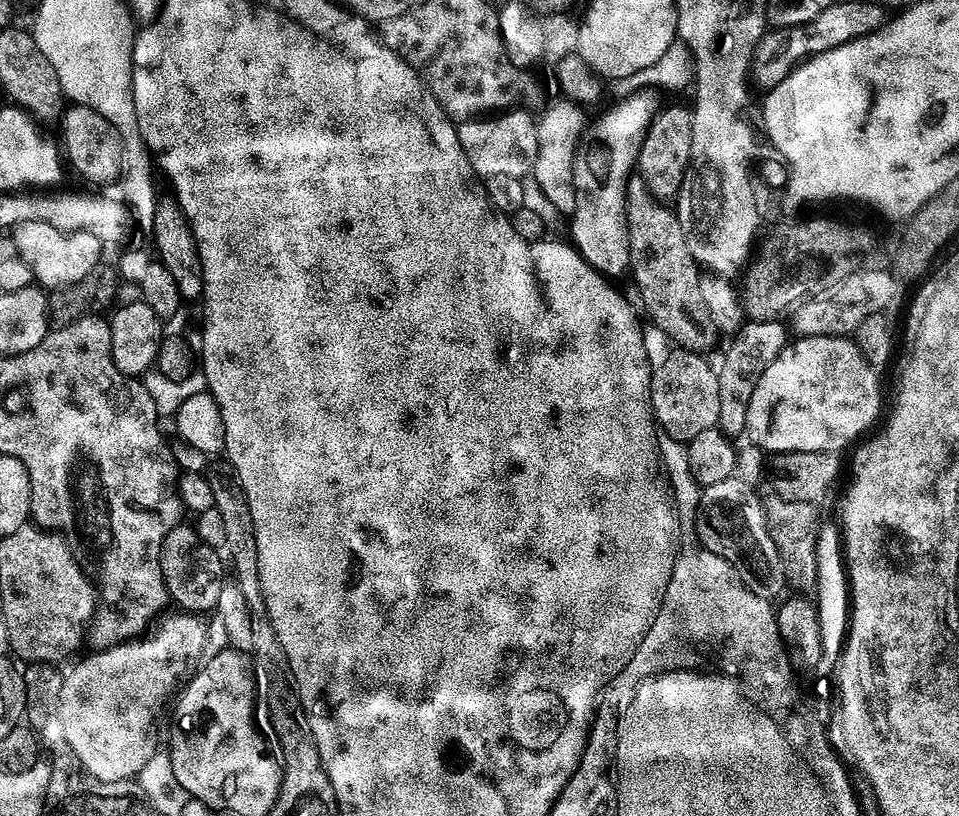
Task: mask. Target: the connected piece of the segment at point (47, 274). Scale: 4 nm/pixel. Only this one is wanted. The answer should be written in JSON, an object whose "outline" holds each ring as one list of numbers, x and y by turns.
{"outline":[[26,218,11,229,10,235,18,246,18,254,26,258,33,281,45,290,65,288,74,282,82,282,82,278,86,278,86,274,90,274,90,270,94,270,102,260,102,243,98,237,88,232,63,232,53,226,48,218]]}

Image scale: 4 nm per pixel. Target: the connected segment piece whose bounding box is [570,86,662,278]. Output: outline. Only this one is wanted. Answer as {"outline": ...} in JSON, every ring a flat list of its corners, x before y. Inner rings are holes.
{"outline":[[645,86,629,91,619,97,613,108,608,108,596,121,586,128,586,138,581,139,576,148,574,158,574,190,578,198,578,206,574,206,574,214,570,218,572,224,571,241,580,256,591,268,603,272,609,278,617,278,629,267,630,250,628,249,628,230,626,214,626,190,628,181,633,175,640,159,640,147,648,133,652,119,662,107,661,93,655,87]]}

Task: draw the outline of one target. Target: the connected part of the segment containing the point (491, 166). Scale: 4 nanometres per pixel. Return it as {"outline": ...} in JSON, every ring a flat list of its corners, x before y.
{"outline":[[504,110,499,114,466,120,457,127,456,133,470,166,481,178,494,174,514,174,523,178,531,173,534,158,538,158,536,120,528,110]]}

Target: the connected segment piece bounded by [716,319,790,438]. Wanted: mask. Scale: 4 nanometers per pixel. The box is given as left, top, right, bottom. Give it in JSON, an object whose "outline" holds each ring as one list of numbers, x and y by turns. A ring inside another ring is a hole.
{"outline":[[779,319,748,320,740,325,739,332,731,337,732,345,724,352,724,361,716,368,718,378,718,422,716,427,729,438,743,437,746,432,746,410,750,406,750,394,762,378,762,370,778,358,778,354,789,343]]}

